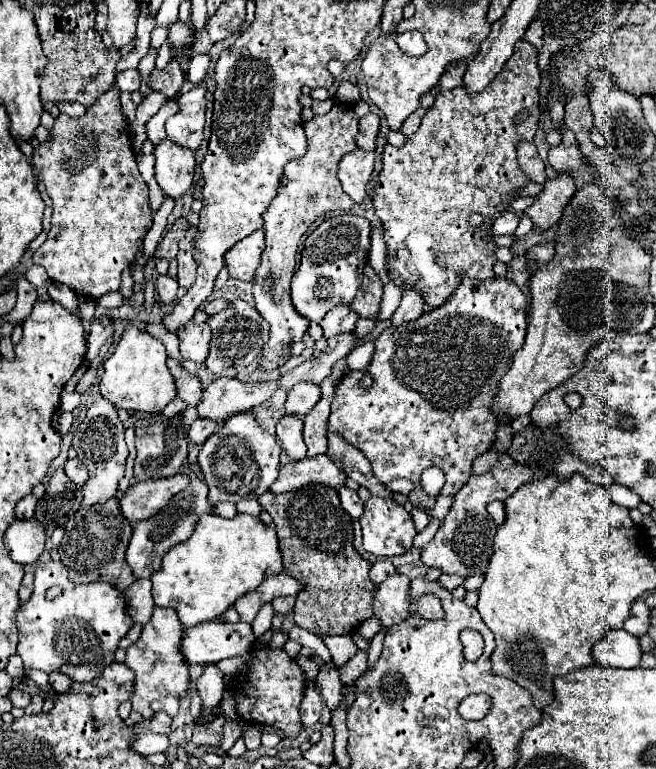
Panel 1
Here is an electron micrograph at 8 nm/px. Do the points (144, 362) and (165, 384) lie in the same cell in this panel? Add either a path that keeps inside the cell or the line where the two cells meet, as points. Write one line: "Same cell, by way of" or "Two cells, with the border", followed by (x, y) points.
Same cell, by way of (151, 374)

